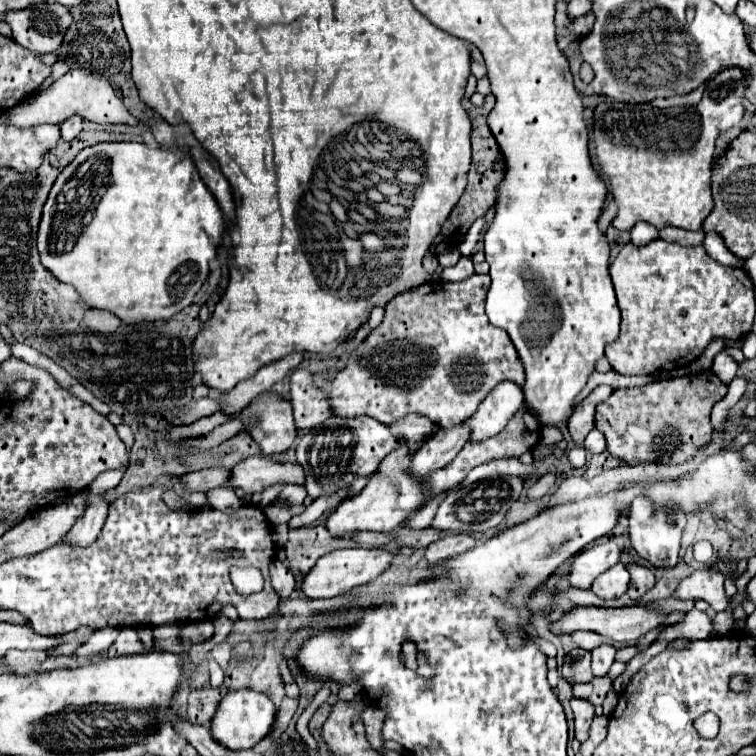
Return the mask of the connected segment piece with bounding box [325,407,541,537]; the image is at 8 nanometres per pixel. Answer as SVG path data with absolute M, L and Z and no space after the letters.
M521 407L499 435L489 437L485 441L477 441L477 443L469 441L449 465L445 465L439 471L427 473L425 477L415 477L409 471L413 453L409 451L407 445L401 445L401 449L397 449L397 451L389 453L389 457L385 457L385 461L379 465L377 473L373 473L369 477L369 481L361 493L357 493L355 497L337 505L337 509L329 515L325 527L337 537L349 537L349 533L353 533L353 531L385 531L385 533L393 531L407 517L417 513L427 501L461 485L473 467L477 467L485 461L491 461L491 459L519 457L521 453L531 451L539 443L539 437L541 437L541 425L537 423L537 419L533 419L529 415L529 411L525 407Z

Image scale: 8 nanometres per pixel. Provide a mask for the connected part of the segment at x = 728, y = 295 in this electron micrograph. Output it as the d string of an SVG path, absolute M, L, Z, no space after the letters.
M653 239L647 245L621 245L619 255L609 267L621 309L621 335L605 349L605 357L613 371L621 375L655 375L671 371L695 361L711 339L725 337L741 341L753 327L755 315L755 285L745 269L727 267L707 255L703 245L683 247L663 239Z

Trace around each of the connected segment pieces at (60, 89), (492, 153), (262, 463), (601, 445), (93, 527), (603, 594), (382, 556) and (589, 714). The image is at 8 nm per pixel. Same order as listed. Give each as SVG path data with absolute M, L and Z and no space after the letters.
M81 69L67 71L59 81L51 83L45 91L41 91L41 95L33 97L27 105L17 105L9 109L7 113L9 113L9 121L17 127L31 127L31 125L41 125L41 123L63 123L67 117L75 113L95 123L129 123L129 125L137 123L137 119L129 115L121 99L115 95L107 79L85 73Z
M469 109L469 115L471 115L471 123L473 123L473 131L471 131L473 157L471 157L471 169L467 173L467 187L465 187L465 193L461 195L459 203L453 207L449 219L445 221L441 233L433 241L431 253L435 253L435 255L445 253L449 249L455 249L463 241L463 237L465 237L467 229L471 227L471 223L477 217L485 215L491 205L495 205L497 189L499 189L499 185L501 185L501 181L505 177L505 159L503 159L503 153L501 153L493 133L491 133L491 129L487 127L487 117L481 115L481 111L473 111L471 113L471 109Z
M267 455L261 457L247 457L231 471L231 487L241 487L245 493L259 493L277 483L291 483L291 485L305 485L305 473L297 463L279 463L269 459Z
M593 429L593 431L589 431L589 435L585 437L583 447L585 447L585 451L589 451L589 453L603 453L603 451L605 451L605 437L603 437L597 429Z
M91 489L81 491L87 497L85 513L73 523L71 531L65 535L63 541L71 545L89 545L97 539L105 519L107 519L107 507L109 501L105 499L105 493L93 493Z
M617 563L615 567L611 567L593 581L591 591L601 599L617 599L627 591L627 587L629 587L629 573L623 563Z
M353 547L353 549L331 551L331 553L323 555L315 563L315 567L307 573L307 577L303 579L303 593L313 597L313 599L327 599L327 597L335 597L335 595L347 593L355 585L363 585L363 583L369 583L369 581L377 579L383 571L389 569L393 557L395 555L391 551L385 551L385 549Z
M571 699L571 709L573 709L573 717L575 717L575 739L579 743L583 743L589 735L591 719L595 717L593 705L589 705L583 699Z

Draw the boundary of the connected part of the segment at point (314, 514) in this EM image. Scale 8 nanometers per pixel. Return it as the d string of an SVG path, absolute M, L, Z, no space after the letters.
M349 485L343 487L343 489L339 489L339 491L333 493L333 495L325 495L325 497L315 499L301 515L291 517L291 519L287 521L287 527L289 527L289 529L299 529L299 527L303 527L303 525L309 525L309 523L317 521L325 511L335 509L335 505L339 503L339 499L343 499L343 497L347 495L347 489L349 489Z

